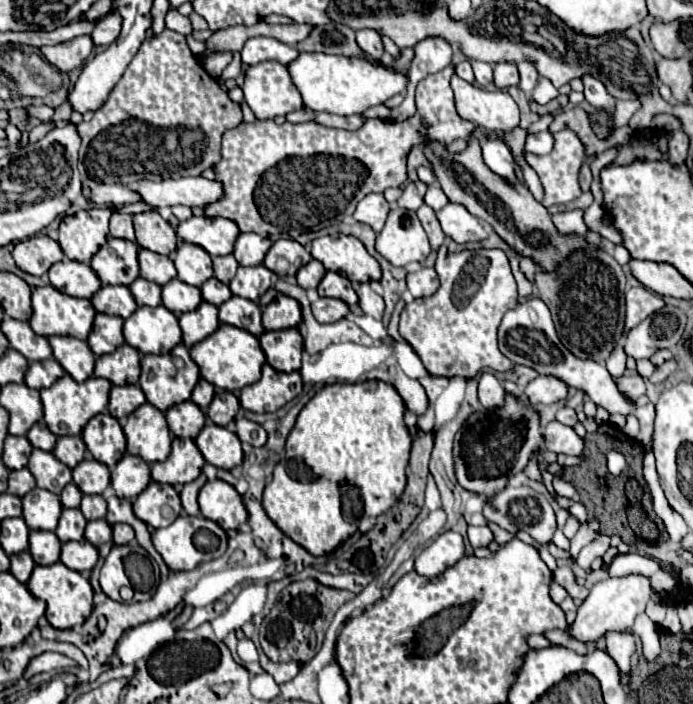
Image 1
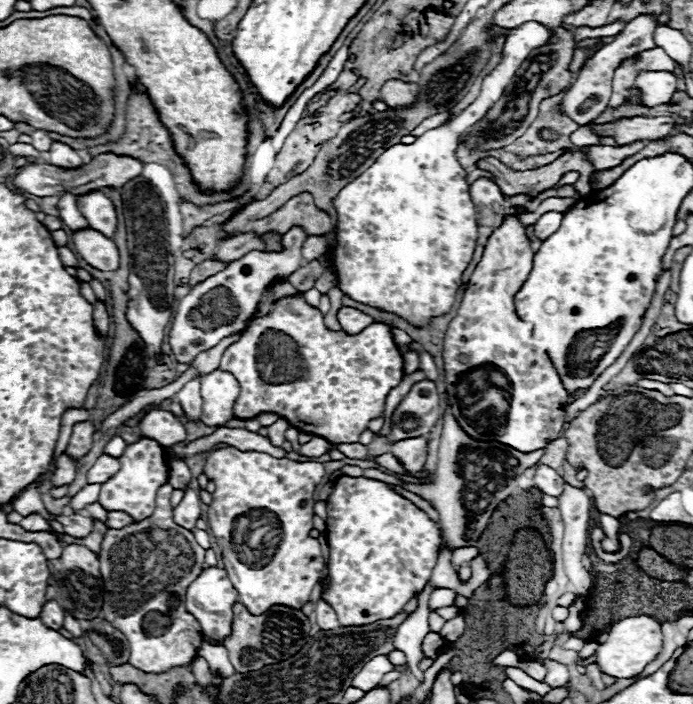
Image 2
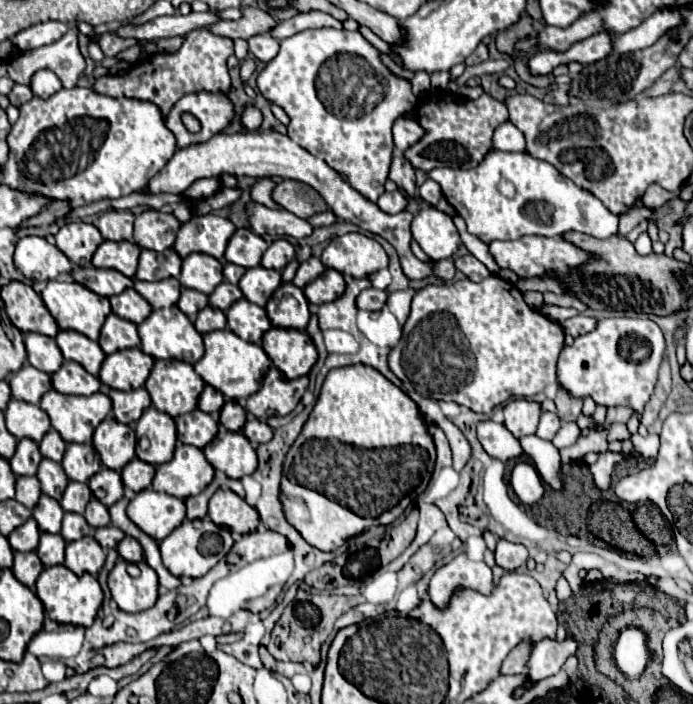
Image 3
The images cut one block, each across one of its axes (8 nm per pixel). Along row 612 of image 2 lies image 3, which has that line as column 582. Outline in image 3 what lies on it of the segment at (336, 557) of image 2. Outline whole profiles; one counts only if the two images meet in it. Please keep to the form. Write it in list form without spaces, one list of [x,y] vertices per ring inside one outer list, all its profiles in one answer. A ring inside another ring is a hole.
[[[604,318],[598,322],[594,332],[588,332],[584,336],[578,336],[572,346],[564,348],[558,358],[558,382],[576,398],[592,396],[596,404],[604,406],[630,406],[636,414],[642,414],[644,404],[650,400],[656,378],[658,378],[658,366],[666,352],[664,334],[652,320],[642,318]]]

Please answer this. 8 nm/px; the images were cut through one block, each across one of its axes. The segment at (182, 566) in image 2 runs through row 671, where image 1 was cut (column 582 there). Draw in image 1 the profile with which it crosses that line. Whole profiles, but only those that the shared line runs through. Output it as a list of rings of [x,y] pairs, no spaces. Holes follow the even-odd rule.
[[[564,128],[552,136],[554,136],[554,148],[550,154],[546,154],[546,156],[526,154],[528,164],[536,170],[536,174],[540,176],[540,182],[546,190],[546,196],[542,202],[546,208],[552,204],[566,204],[566,202],[570,202],[582,194],[580,184],[578,184],[578,174],[580,174],[580,168],[586,160],[586,144],[578,138],[578,134],[574,130]]]

